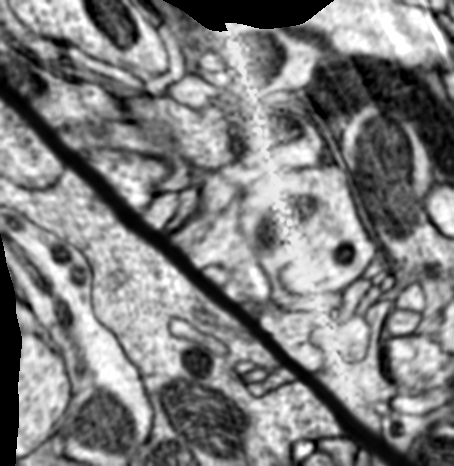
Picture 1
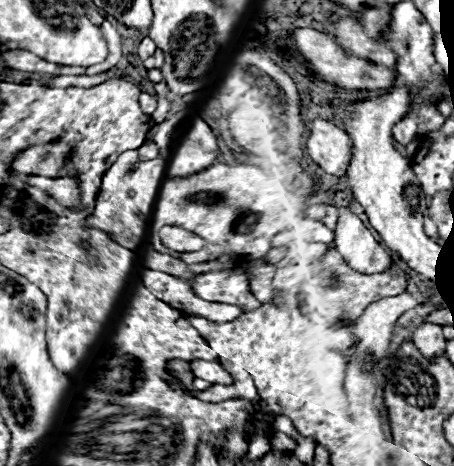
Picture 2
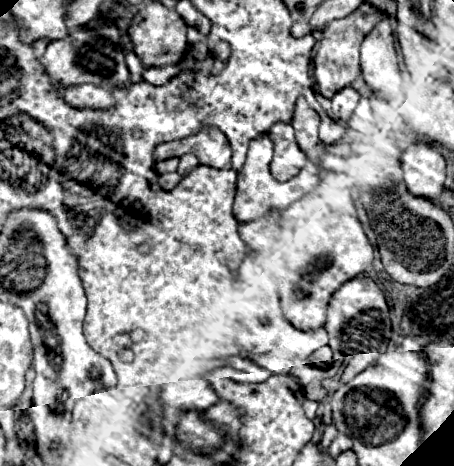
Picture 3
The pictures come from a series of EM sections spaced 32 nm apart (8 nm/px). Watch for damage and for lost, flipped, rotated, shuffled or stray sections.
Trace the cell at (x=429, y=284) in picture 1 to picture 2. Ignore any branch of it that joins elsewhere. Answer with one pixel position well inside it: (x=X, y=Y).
(x=330, y=214)

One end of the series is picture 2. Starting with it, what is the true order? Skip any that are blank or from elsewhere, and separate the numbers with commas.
2, 3, 1

